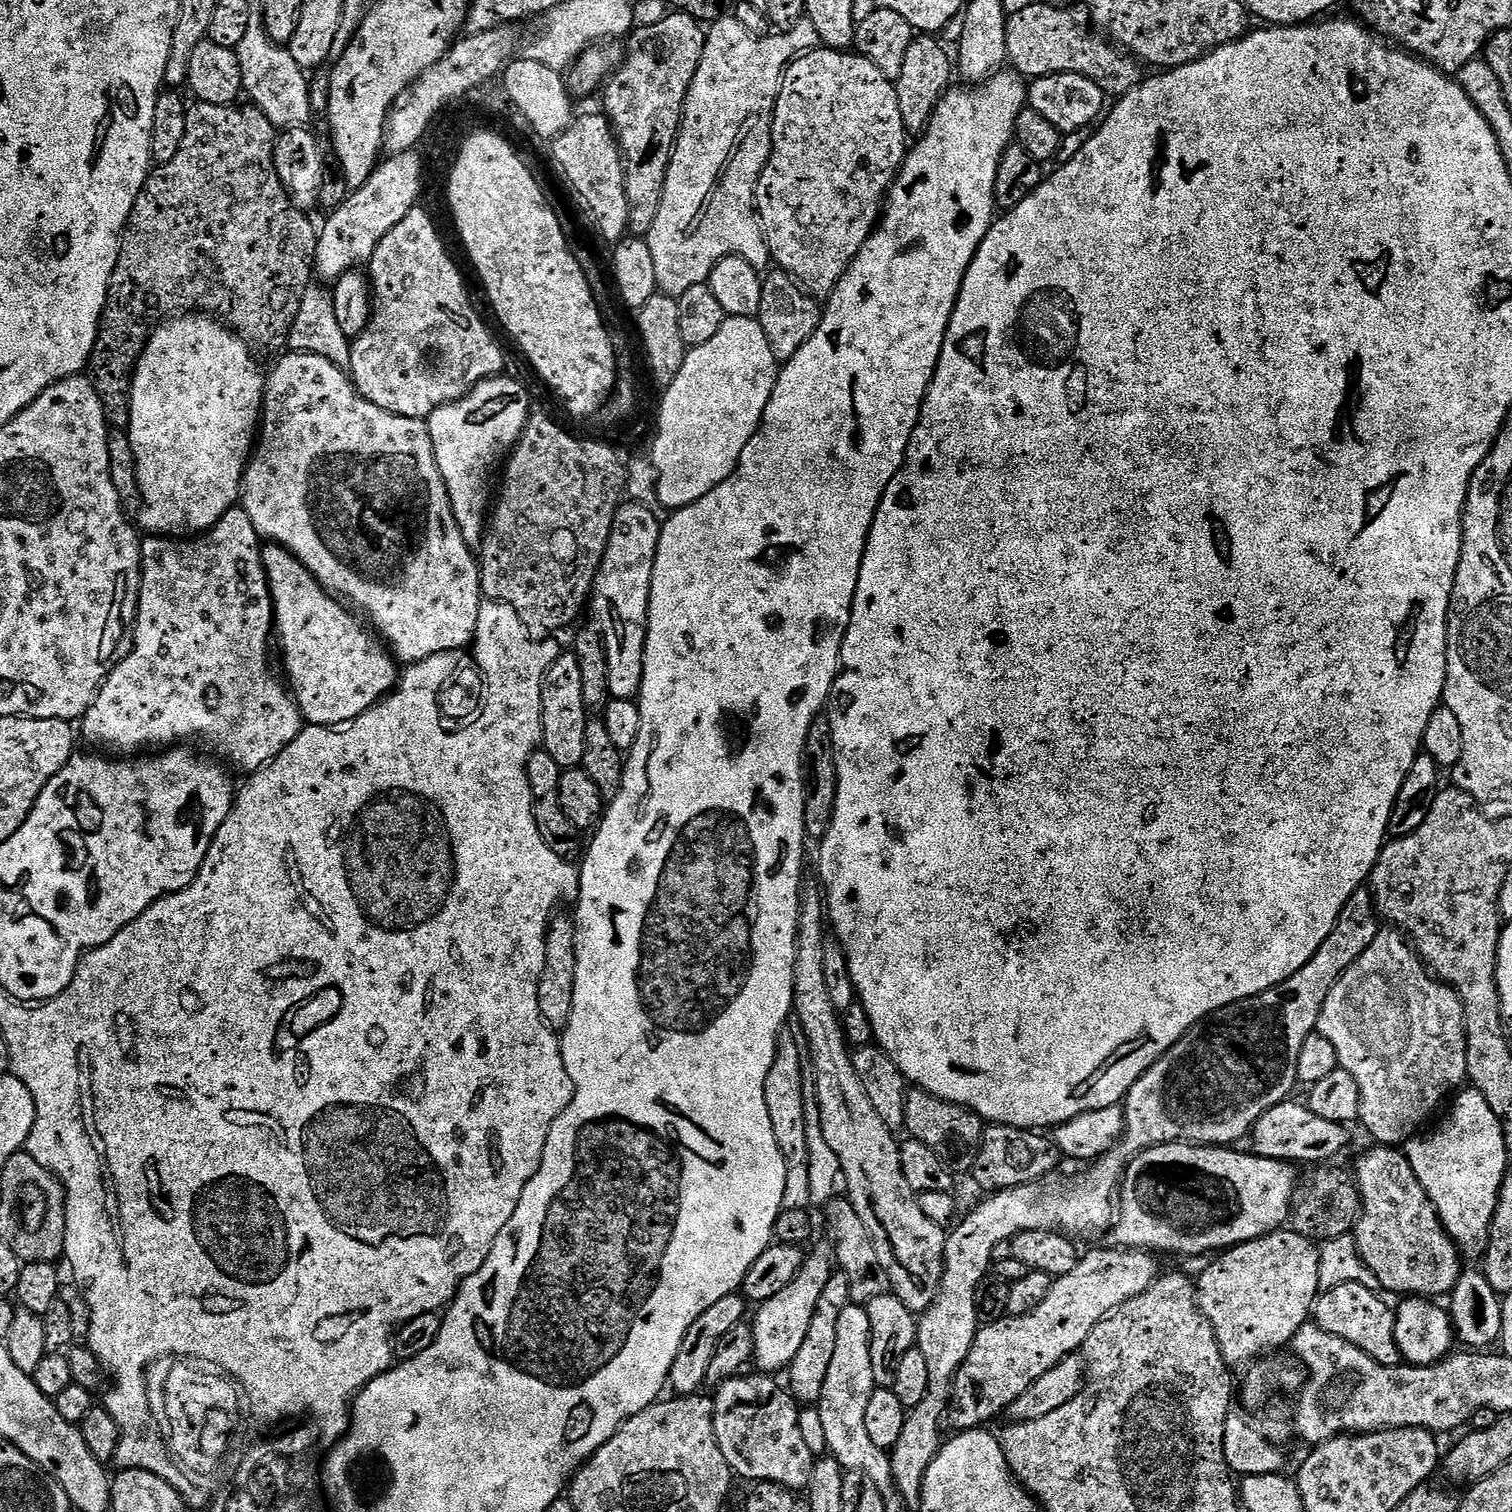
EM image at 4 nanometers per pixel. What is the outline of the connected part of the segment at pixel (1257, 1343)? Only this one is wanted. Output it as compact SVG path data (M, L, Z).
M1291 1230L1269 1232L1245 1244L1237 1244L1217 1255L1216 1260L1195 1281L1196 1301L1202 1314L1214 1326L1218 1346L1229 1366L1247 1365L1269 1350L1291 1345L1296 1331L1309 1323L1316 1297L1320 1295L1320 1249L1308 1237Z

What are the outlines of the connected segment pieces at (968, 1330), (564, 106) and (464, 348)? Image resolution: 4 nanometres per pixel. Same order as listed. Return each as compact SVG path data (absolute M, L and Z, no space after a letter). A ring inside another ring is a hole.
M1367 887L1354 890L1354 894L1350 894L1350 898L1346 902L1346 906L1342 906L1342 914L1338 918L1338 922L1334 926L1334 930L1330 930L1330 934L1326 938L1326 942L1322 942L1322 946L1318 946L1318 950L1310 958L1310 962L1306 962L1306 966L1302 966L1302 970L1298 970L1290 978L1286 978L1280 983L1277 988L1271 988L1266 990L1260 996L1251 996L1245 1000L1239 1000L1234 1002L1230 1006L1220 1008L1217 1012L1213 1012L1210 1019L1201 1020L1199 1024L1195 1024L1189 1030L1188 1033L1180 1039L1177 1044L1170 1046L1170 1050L1166 1050L1166 1054L1162 1054L1162 1058L1158 1058L1158 1062L1154 1062L1148 1068L1146 1074L1142 1074L1142 1078L1138 1078L1138 1082L1134 1082L1134 1086L1128 1091L1127 1096L1122 1101L1122 1107L1124 1110L1124 1135L1120 1137L1120 1141L1116 1143L1109 1150L1106 1155L1101 1156L1099 1160L1089 1163L1088 1168L1076 1181L1073 1182L1068 1176L1060 1176L1061 1174L1053 1174L1051 1176L1044 1177L1043 1180L1037 1180L1035 1184L1027 1184L1026 1186L1018 1186L1017 1188L1011 1188L1005 1192L997 1192L989 1195L988 1200L984 1200L964 1221L961 1219L959 1223L955 1225L947 1233L948 1241L946 1242L946 1250L944 1251L944 1273L940 1279L940 1289L938 1294L934 1298L934 1302L930 1305L924 1313L919 1317L918 1327L916 1330L916 1343L922 1350L922 1354L926 1354L926 1371L930 1374L930 1386L926 1390L926 1398L922 1398L922 1402L918 1402L918 1406L911 1409L905 1415L904 1425L902 1426L902 1434L898 1437L898 1442L890 1450L892 1457L892 1481L896 1483L896 1490L900 1494L901 1500L905 1505L916 1506L920 1503L920 1491L924 1485L924 1475L926 1470L930 1470L930 1466L934 1462L934 1458L940 1453L942 1447L942 1439L940 1440L940 1423L943 1425L946 1420L946 1413L948 1411L948 1401L952 1398L952 1383L956 1381L956 1375L958 1370L962 1366L962 1362L966 1362L966 1354L970 1354L970 1346L974 1346L974 1338L976 1337L978 1329L981 1327L982 1321L978 1318L976 1313L976 1295L978 1294L978 1286L989 1275L990 1269L993 1267L994 1261L992 1255L994 1254L994 1246L998 1246L998 1242L1009 1242L1013 1236L1018 1235L1020 1232L1026 1230L1046 1230L1047 1232L1062 1232L1069 1237L1077 1238L1076 1236L1100 1236L1111 1229L1117 1215L1118 1215L1118 1201L1120 1199L1120 1193L1122 1191L1122 1185L1124 1182L1124 1172L1128 1168L1128 1163L1131 1162L1135 1156L1147 1150L1147 1148L1156 1148L1160 1144L1179 1144L1181 1142L1186 1144L1202 1144L1205 1146L1232 1146L1235 1145L1235 1140L1240 1140L1249 1135L1253 1126L1258 1122L1258 1118L1262 1118L1262 1114L1266 1114L1266 1110L1270 1110L1274 1106L1283 1104L1285 1100L1289 1099L1293 1095L1292 1087L1297 1087L1298 1081L1296 1075L1298 1074L1298 1053L1302 1051L1302 1042L1306 1042L1306 1038L1312 1032L1316 1031L1316 1024L1320 1021L1320 1011L1322 1006L1326 1002L1326 998L1330 994L1330 990L1340 980L1340 975L1346 971L1350 966L1354 966L1354 962L1360 957L1364 951L1370 946L1370 942L1374 942L1376 933L1378 931L1378 920L1374 915L1374 905L1372 902L1371 891Z
M516 58L505 67L502 73L504 80L503 95L518 111L524 115L524 120L540 136L545 136L551 142L569 128L574 119L572 112L573 97L566 83L565 77L542 65L540 62Z
M417 206L410 214L406 214L406 218L402 218L402 222L398 222L398 226L394 226L394 230L390 230L390 234L386 234L386 238L382 238L382 242L378 242L378 246L374 250L370 261L372 317L368 319L368 325L363 334L352 340L352 366L350 369L352 383L356 385L361 396L365 396L369 402L382 410L415 420L424 420L434 410L461 400L475 384L491 380L493 376L501 375L505 371L504 352L500 349L499 342L492 337L492 332L484 325L483 318L476 313L476 308L472 305L471 298L468 297L468 288L464 285L463 274L456 269L455 262L448 257L448 252L444 249L444 240L440 237L435 222L423 212L422 208Z

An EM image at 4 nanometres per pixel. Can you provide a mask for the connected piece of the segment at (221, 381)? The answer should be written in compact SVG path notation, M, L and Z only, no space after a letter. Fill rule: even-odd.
M180 314L169 318L157 327L140 361L136 364L136 373L132 376L132 401L130 402L130 422L127 426L128 437L134 450L134 462L138 470L138 486L140 487L140 503L142 505L138 519L139 527L145 533L169 538L192 538L213 528L222 517L232 508L237 507L240 499L240 484L244 481L244 470L254 451L254 437L258 432L258 425L262 419L264 406L265 373L260 373L256 365L253 349L241 340L231 328L225 326L219 319L207 314Z

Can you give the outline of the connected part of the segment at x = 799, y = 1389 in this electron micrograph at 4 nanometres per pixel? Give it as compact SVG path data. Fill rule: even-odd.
M833 1274L830 1282L822 1289L822 1298L818 1298L818 1307L814 1318L810 1318L810 1327L806 1329L806 1339L798 1354L794 1354L792 1363L786 1369L787 1387L797 1401L804 1406L819 1405L822 1398L822 1386L826 1386L826 1373L830 1371L830 1362L834 1359L834 1349L838 1342L838 1314L850 1303L850 1286L842 1274Z

